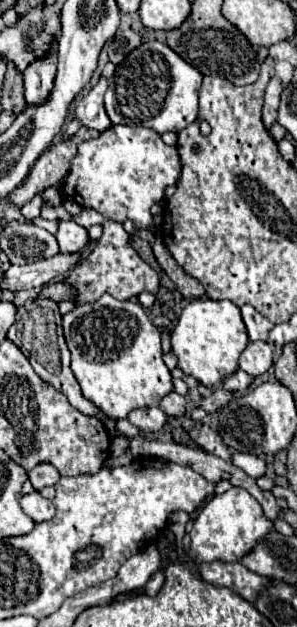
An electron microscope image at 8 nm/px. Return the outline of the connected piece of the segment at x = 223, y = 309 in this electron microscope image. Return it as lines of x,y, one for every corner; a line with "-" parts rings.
207,296
193,298
181,312
175,330
171,332
173,354
177,356
179,368
199,380
205,386
215,386
223,382
229,374
237,370
239,354
249,342
245,324
241,320
239,308
229,300
211,300

